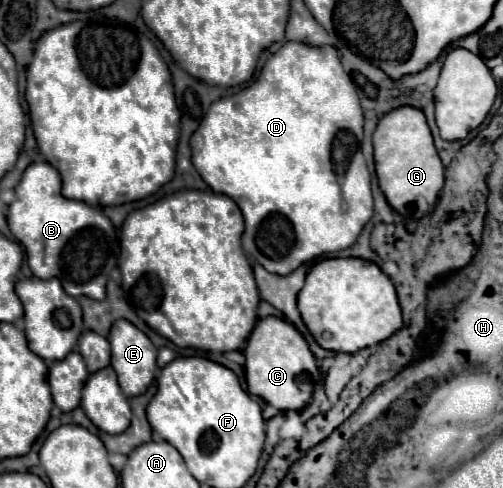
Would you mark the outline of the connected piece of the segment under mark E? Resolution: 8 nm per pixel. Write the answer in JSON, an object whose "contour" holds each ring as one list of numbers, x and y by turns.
{"contour":[[120,319,120,321,116,321,112,325,110,335,108,335,108,341,112,345,112,367,114,367,116,375,118,375,118,383,122,385,122,391,128,397,142,395,150,387,150,383,154,381,158,349,154,347,154,343,138,327,134,327,126,319]]}

